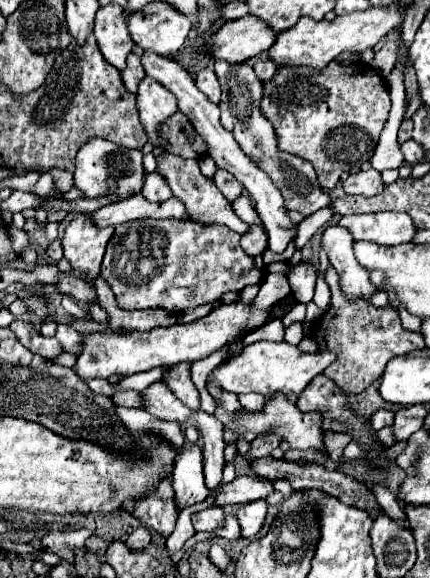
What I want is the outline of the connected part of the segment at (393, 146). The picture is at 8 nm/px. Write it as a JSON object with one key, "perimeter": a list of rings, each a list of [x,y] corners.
{"perimeter":[[[407,56],[401,60],[401,64],[397,62],[393,72],[385,78],[387,86],[391,88],[389,94],[391,94],[393,108],[391,108],[387,124],[381,132],[381,138],[377,142],[375,154],[369,160],[369,164],[377,172],[383,172],[385,168],[399,168],[405,162],[403,154],[399,150],[399,142],[397,142],[397,132],[399,132],[399,126],[401,126],[403,116],[405,116],[405,86],[403,86],[403,68],[405,68],[403,64],[405,64],[405,60],[407,60]]]}

